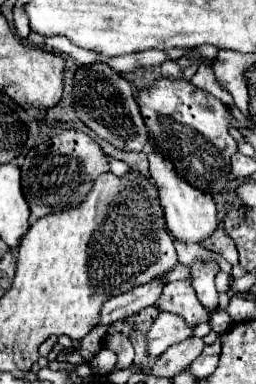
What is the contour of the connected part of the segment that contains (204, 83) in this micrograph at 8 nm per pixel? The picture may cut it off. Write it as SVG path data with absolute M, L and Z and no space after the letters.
M202 61L202 63L200 63L200 67L198 67L198 71L196 71L196 75L192 77L190 83L194 83L198 89L204 89L206 93L218 97L224 105L234 107L232 95L230 95L224 87L220 87L220 83L216 81L216 75L214 75L214 71L212 71L212 65L210 65L208 61Z

